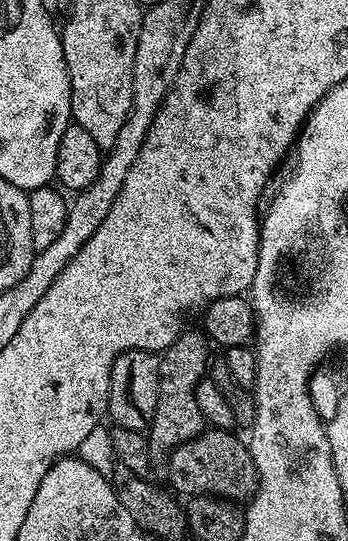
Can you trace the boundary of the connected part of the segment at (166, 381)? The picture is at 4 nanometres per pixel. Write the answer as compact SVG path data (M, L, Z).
M193 330L183 332L176 342L172 342L170 348L161 353L158 361L160 378L156 414L148 429L150 451L155 457L162 455L165 457L179 444L187 444L190 440L195 440L204 431L200 406L196 404L196 386L207 375L206 367L210 364L212 344L201 331L198 332Z

